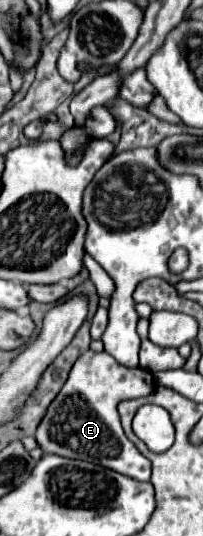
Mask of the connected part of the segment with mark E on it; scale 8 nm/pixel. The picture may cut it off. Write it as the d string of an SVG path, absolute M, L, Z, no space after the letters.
M87 350L87 354L81 354L73 364L61 394L57 394L55 402L51 402L35 438L47 454L89 460L139 482L149 482L151 462L137 448L133 448L133 442L125 436L117 406L131 398L149 396L155 386L157 382L149 370L141 370L139 366L127 368L105 352L97 354Z

